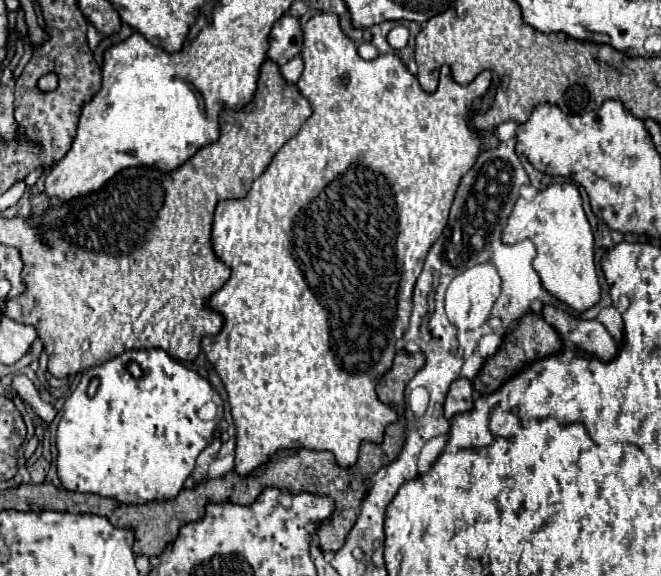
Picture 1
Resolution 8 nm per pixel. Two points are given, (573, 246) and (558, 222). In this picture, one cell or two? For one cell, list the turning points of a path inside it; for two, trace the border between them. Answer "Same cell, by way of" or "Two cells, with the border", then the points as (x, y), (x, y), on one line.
Same cell, by way of (564, 233)

